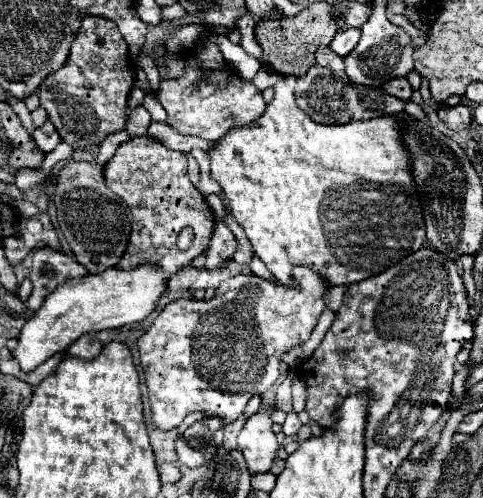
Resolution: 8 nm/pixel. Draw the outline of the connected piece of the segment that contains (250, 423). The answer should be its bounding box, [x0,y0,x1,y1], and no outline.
[238,405,278,473]

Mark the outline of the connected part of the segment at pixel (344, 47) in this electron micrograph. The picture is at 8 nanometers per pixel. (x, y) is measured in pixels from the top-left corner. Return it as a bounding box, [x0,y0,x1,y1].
[330,29,360,57]

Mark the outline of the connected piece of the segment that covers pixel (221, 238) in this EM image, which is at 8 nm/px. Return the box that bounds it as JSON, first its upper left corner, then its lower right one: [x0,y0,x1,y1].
[206,221,238,269]

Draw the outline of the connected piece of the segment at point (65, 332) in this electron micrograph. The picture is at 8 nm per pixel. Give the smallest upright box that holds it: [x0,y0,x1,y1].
[12,263,168,371]

